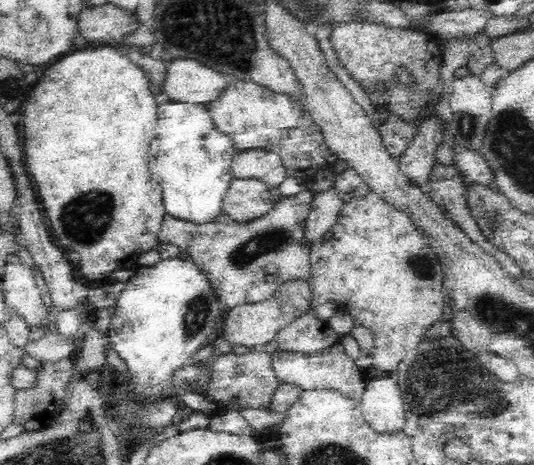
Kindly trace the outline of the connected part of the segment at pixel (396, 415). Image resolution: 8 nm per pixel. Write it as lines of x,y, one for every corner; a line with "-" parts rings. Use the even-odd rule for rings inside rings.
372,376
360,399
364,419
376,430
402,429
405,410
394,376

